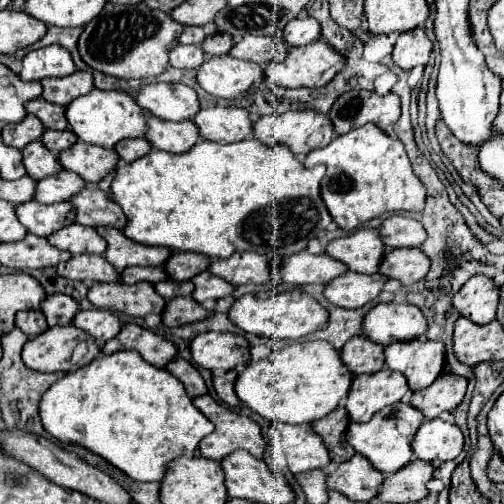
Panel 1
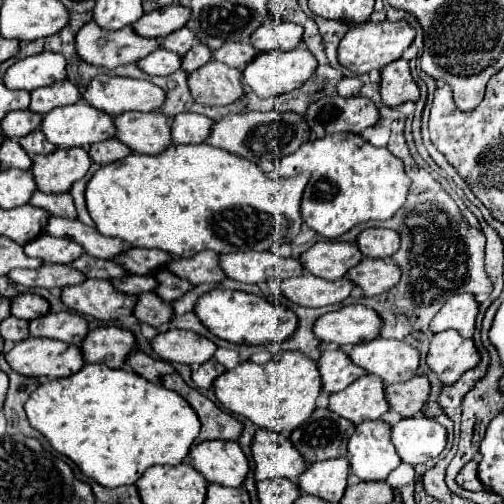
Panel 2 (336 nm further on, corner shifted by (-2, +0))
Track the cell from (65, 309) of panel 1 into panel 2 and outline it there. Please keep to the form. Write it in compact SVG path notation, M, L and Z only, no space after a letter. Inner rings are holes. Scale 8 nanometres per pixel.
M18 294L10 300L10 314L24 320L34 320L48 312L48 302L36 294Z

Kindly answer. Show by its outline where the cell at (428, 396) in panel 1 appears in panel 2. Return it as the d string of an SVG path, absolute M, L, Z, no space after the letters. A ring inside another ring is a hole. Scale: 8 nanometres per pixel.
M414 376L414 380L406 380L404 384L386 386L384 394L394 412L402 418L410 418L422 412L422 406L430 394L430 382L426 376Z

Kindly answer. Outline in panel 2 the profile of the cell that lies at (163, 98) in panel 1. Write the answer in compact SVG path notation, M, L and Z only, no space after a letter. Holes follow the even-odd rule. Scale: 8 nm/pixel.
M100 74L90 80L82 98L90 106L110 116L116 116L124 110L140 110L140 112L158 110L164 102L164 92L162 88L148 84L146 80Z

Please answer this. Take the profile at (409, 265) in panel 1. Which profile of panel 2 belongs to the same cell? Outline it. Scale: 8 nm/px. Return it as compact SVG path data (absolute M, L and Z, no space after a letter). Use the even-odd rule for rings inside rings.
M362 258L354 268L350 268L348 278L352 284L360 286L362 294L368 298L394 288L400 280L400 268L386 260Z

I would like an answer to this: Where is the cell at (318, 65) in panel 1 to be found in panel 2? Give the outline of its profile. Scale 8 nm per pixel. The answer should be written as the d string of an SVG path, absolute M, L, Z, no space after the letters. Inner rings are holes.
M294 48L288 52L282 52L282 50L262 52L254 60L250 60L250 64L244 66L242 84L248 86L260 98L272 98L272 96L280 96L280 94L300 88L314 74L314 68L316 68L316 60L306 48Z

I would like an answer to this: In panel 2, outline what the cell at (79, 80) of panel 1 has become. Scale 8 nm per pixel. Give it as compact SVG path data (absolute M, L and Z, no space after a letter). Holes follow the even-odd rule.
M62 80L58 84L52 84L46 88L36 88L30 94L32 94L30 110L34 110L36 114L42 114L42 116L58 106L70 106L80 100L78 88L74 84L70 84L68 80Z

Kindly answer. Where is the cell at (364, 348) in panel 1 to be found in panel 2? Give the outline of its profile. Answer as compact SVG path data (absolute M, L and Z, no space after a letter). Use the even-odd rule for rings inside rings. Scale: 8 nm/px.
M326 350L318 360L318 372L322 378L322 392L334 394L344 390L354 380L364 376L362 368L354 366L352 360L344 354L344 350Z

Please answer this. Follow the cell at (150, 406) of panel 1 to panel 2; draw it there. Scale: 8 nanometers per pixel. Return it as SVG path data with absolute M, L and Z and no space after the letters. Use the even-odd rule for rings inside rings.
M84 364L84 368L74 376L40 384L30 394L24 410L30 426L36 428L54 450L68 456L84 476L110 488L136 484L136 480L150 466L180 464L188 456L200 430L196 412L190 408L190 404L186 404L186 400L182 400L182 396L146 382L142 376L126 368L112 370L106 368L106 364Z

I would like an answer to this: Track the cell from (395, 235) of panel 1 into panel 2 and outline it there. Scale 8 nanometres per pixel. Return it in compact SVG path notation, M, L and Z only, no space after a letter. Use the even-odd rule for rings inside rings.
M366 228L358 234L356 242L366 258L390 258L400 246L400 236L388 228Z

